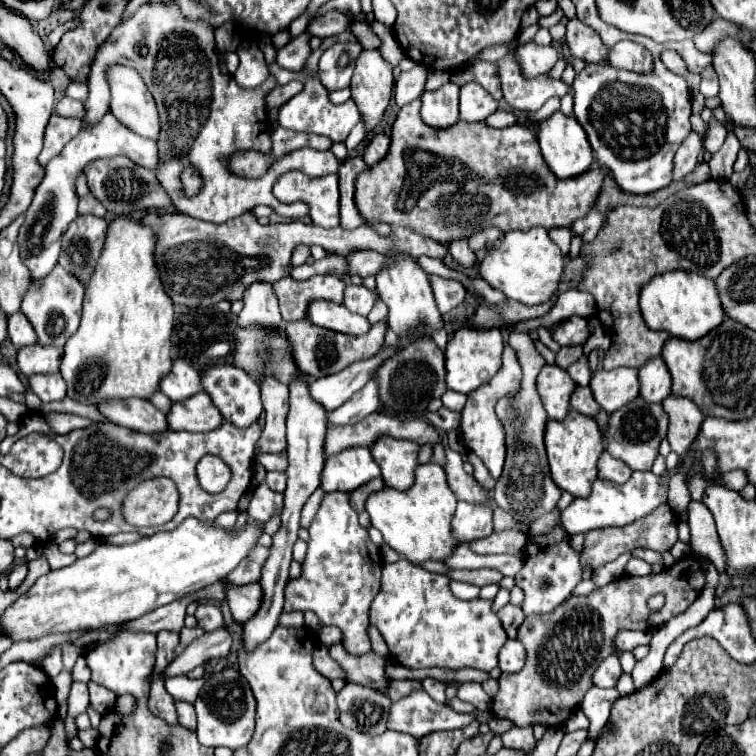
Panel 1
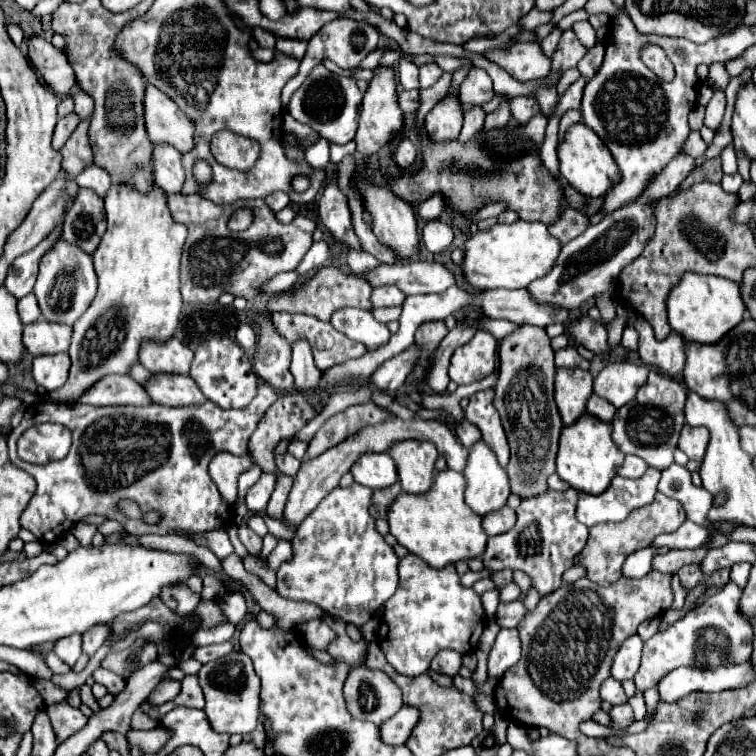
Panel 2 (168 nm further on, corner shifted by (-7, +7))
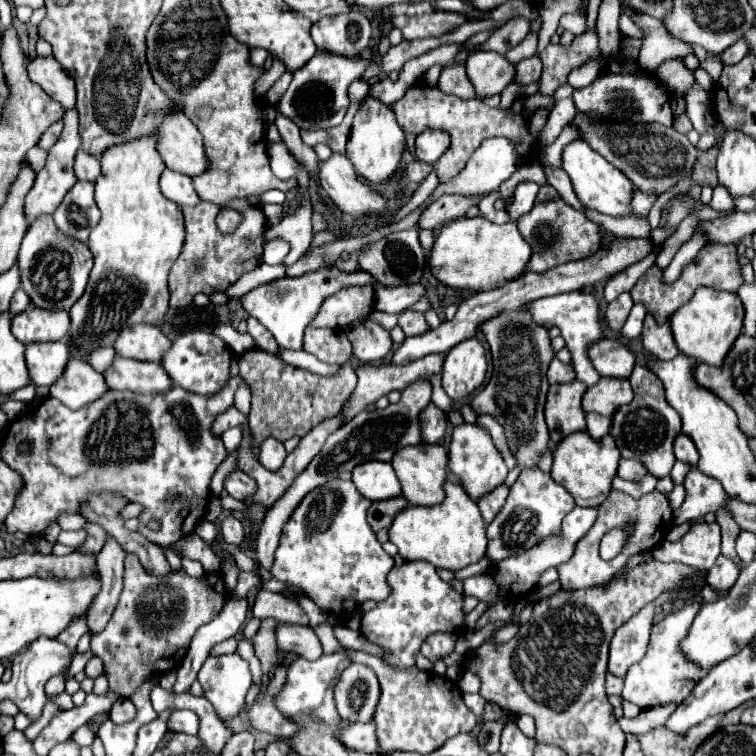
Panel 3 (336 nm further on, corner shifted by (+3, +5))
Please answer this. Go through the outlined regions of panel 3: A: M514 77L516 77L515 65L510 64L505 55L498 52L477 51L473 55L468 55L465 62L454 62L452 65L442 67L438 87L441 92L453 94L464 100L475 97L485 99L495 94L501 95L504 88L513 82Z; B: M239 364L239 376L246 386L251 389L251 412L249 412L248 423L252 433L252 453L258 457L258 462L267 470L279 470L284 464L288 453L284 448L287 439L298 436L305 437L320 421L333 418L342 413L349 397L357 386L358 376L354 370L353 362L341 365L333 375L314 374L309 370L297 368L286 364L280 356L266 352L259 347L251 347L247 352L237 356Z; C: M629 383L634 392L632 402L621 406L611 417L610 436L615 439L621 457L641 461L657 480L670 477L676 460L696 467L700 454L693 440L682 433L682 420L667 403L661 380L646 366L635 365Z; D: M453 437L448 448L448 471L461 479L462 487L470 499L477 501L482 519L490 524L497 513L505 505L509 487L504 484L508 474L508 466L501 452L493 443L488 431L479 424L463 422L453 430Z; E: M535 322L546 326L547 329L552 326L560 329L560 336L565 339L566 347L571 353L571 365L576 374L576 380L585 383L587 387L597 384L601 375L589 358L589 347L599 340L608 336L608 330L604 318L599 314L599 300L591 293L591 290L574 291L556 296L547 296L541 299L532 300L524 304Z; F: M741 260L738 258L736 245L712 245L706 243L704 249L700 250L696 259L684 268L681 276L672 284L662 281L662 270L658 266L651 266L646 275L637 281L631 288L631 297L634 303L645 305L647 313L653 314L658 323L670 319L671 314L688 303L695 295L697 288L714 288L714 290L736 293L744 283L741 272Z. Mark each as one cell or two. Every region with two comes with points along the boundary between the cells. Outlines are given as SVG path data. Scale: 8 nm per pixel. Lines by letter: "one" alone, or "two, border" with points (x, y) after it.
A: two, border (465, 62), (465, 72), (476, 96)
B: two, border (284, 442), (276, 437), (269, 436), (258, 446), (257, 455)
C: two, border (682, 433), (673, 441), (673, 452), (676, 459)
D: two, border (503, 482), (500, 486), (476, 500)
E: one
F: one

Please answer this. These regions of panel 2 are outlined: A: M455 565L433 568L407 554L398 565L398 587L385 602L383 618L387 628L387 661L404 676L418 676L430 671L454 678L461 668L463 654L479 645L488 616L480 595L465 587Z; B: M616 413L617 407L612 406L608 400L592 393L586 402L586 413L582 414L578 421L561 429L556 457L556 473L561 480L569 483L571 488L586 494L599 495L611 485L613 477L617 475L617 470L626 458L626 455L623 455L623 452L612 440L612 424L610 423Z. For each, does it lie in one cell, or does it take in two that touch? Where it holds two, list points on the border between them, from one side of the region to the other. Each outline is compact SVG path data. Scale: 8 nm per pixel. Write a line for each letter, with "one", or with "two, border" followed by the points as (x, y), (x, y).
A: two, border (462, 654), (454, 649), (442, 649), (429, 663), (430, 670)
B: two, border (586, 413), (591, 413), (600, 420), (609, 423)

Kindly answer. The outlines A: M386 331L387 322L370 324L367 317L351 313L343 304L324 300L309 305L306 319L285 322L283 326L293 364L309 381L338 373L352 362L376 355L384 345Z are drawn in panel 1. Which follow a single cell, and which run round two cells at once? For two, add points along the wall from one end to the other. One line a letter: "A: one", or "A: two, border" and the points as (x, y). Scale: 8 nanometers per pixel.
A: two, border (307, 318), (321, 327), (352, 336), (363, 335), (370, 328), (371, 324)

